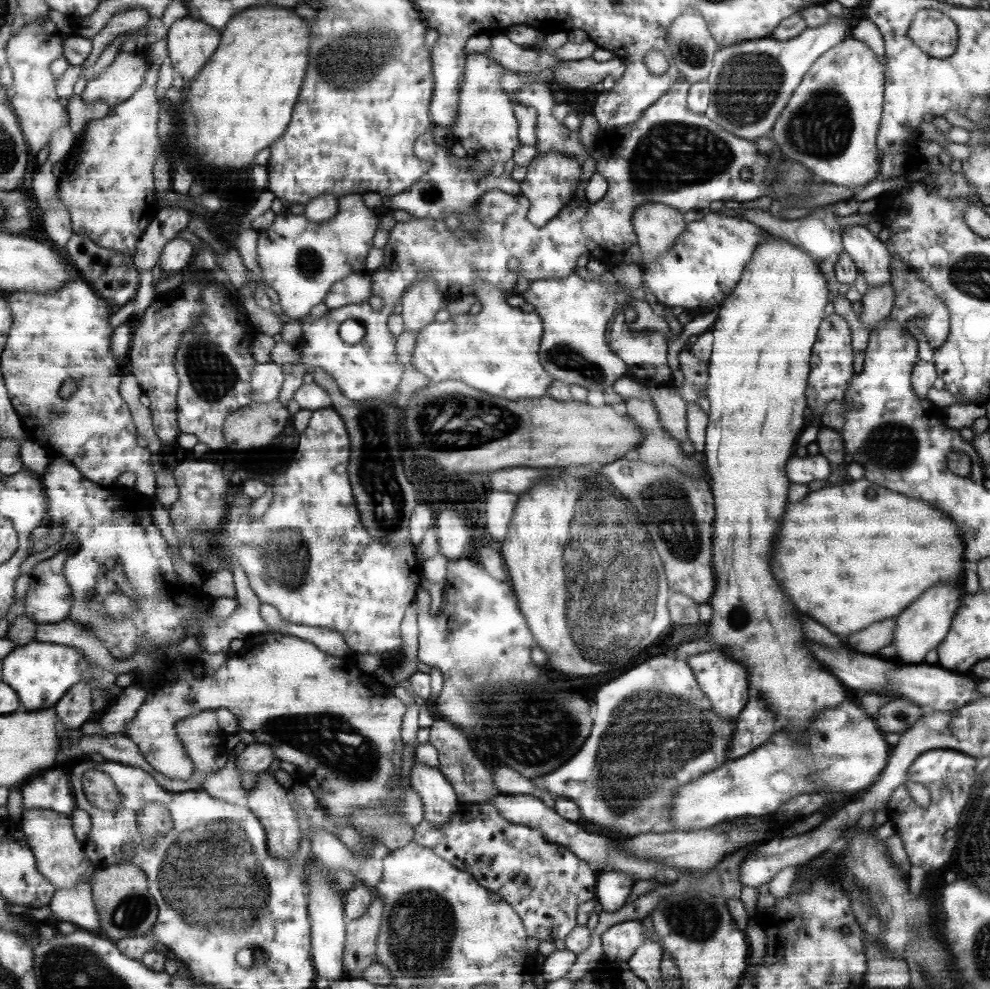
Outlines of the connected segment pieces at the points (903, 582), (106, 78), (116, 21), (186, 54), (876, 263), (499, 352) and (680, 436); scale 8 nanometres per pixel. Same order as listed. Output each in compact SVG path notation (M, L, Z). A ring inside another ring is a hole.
M862 478L853 480L850 484L844 483L822 488L818 492L806 494L804 500L800 500L800 502L790 502L790 508L786 508L786 516L782 518L782 532L778 532L778 544L774 544L774 572L778 572L778 580L782 580L782 584L786 584L786 592L790 592L790 600L794 600L794 604L798 604L800 612L804 612L806 616L812 616L812 620L820 622L832 634L850 636L855 632L865 630L870 627L870 624L884 620L884 618L898 618L910 602L913 603L926 588L934 586L936 582L963 587L964 570L969 567L969 564L966 562L966 556L962 556L962 554L966 554L966 550L964 550L964 544L962 544L962 538L958 532L960 529L957 524L956 526L952 524L949 514L942 518L942 512L934 510L926 502L900 496L900 494L886 489L885 486Z
M147 47L134 52L120 49L115 61L102 74L88 81L81 98L89 104L104 101L111 108L125 103L145 84L149 71L147 52Z
M142 8L122 10L118 15L114 16L114 19L110 21L108 27L104 28L104 31L95 38L94 53L92 53L92 56L85 66L94 67L96 62L98 62L98 58L106 52L108 46L110 46L116 38L122 37L124 32L136 32L148 24L148 10Z
M189 17L174 20L167 38L169 62L186 83L201 75L202 69L221 45L220 34L214 28Z
M846 225L841 232L844 251L855 260L869 288L892 284L889 264L891 254L886 244L864 225Z
M474 274L473 283L477 284L475 296L482 303L482 310L475 315L469 312L450 315L446 322L435 321L417 334L412 351L411 363L418 372L424 374L429 382L436 384L445 380L461 380L472 388L484 390L486 394L500 396L506 400L518 398L537 399L547 396L555 381L540 359L541 339L544 336L544 323L535 311L526 313L521 307L512 307L506 302L506 294L496 290L483 278Z
M660 386L648 389L662 426L676 438L689 457L695 457L697 452L687 433L687 402L680 398L673 387Z

